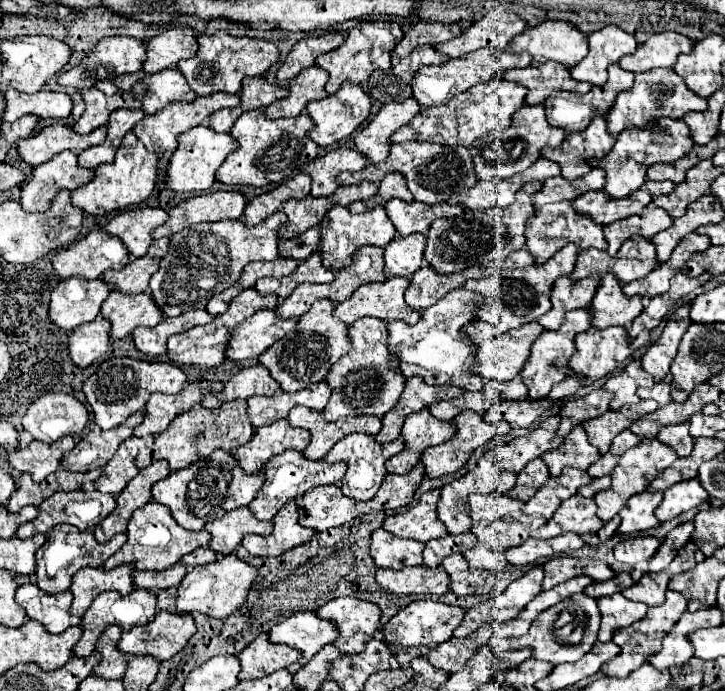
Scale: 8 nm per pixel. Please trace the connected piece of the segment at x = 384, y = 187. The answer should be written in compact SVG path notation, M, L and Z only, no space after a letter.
M398 173L386 175L382 179L382 183L378 185L378 193L372 199L368 199L368 201L356 201L348 209L350 209L350 213L364 213L366 209L372 209L376 205L384 205L386 201L390 201L394 197L402 199L406 203L414 201L412 195L410 195L410 189L406 187L406 179L402 179L402 175L398 175Z

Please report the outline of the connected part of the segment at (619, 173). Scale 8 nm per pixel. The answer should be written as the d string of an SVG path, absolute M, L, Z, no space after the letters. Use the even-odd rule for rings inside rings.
M658 119L648 129L622 131L622 135L616 137L612 151L602 159L588 159L588 165L606 171L604 193L616 199L616 197L626 197L638 187L642 187L642 183L646 181L646 167L660 161L672 163L684 157L692 147L694 145L690 143L690 131L686 131L686 125L680 119Z

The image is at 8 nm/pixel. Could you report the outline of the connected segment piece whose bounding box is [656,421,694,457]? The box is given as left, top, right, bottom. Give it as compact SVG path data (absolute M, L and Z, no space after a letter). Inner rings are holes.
M688 421L678 423L674 427L662 427L662 431L658 431L656 439L662 441L664 445L672 447L678 457L688 457L692 453L692 443L694 443L694 439L690 439L690 435L688 435L688 427L690 427Z

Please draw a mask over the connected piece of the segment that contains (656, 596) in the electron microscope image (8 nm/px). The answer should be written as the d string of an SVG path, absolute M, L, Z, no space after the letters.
M644 575L642 579L646 579L644 583L636 583L630 589L624 589L622 595L630 601L642 601L646 605L660 605L664 601L664 591L666 591L666 577L662 575Z

